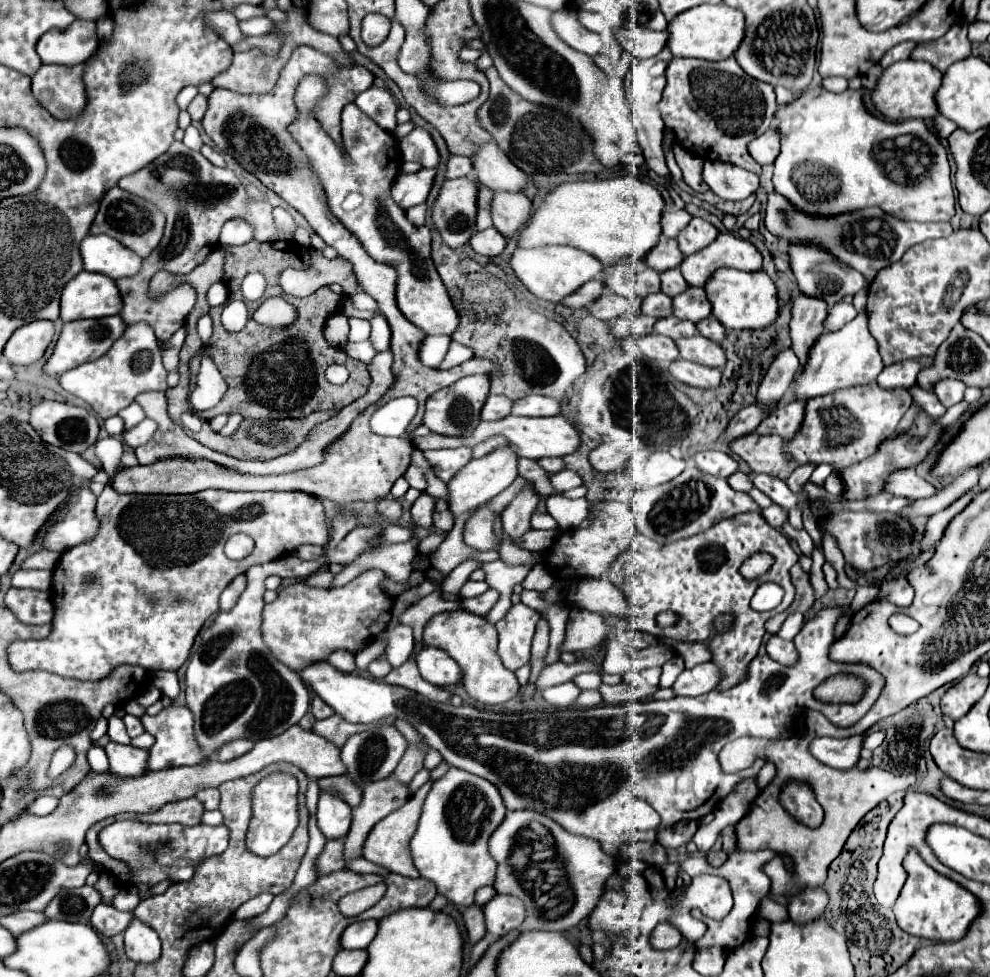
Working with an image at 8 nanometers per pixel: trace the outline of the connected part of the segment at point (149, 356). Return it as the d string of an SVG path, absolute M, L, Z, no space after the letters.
M147 323L127 325L127 331L113 343L113 347L97 361L87 361L59 377L65 391L83 399L103 419L117 415L123 407L131 405L133 399L143 391L165 391L167 371L161 363L159 339Z

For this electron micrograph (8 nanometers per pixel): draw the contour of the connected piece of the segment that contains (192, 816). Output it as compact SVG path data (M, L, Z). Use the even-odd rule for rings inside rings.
M191 797L191 799L181 799L175 803L167 803L163 805L159 811L155 813L147 813L147 815L133 815L137 821L143 821L147 824L173 824L194 826L201 823L201 815L203 815L203 805Z

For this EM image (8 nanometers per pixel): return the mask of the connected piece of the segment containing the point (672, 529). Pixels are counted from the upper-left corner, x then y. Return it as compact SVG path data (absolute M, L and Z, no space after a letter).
M687 467L681 475L663 485L635 491L631 509L637 521L637 529L645 537L655 539L659 545L697 535L727 517L747 511L761 511L761 507L751 499L751 495L735 491L727 483L727 479L715 479L715 475L697 471L697 467Z

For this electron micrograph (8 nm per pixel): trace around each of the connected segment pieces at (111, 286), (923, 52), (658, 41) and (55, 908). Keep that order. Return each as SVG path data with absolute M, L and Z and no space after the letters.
M81 271L67 283L61 295L61 319L89 319L117 315L121 309L121 295L111 277L101 273Z
M963 17L961 25L955 23L941 39L935 39L931 43L919 43L911 59L915 61L927 61L941 73L947 71L947 67L959 59L965 59L971 55L971 41L967 39L967 25L971 21Z
M635 29L635 35L627 35L627 37L619 37L619 43L623 45L625 51L629 51L633 57L637 59L647 59L647 57L655 57L657 53L663 51L665 43L667 43L667 33L655 33L655 31L643 31L643 29Z
M83 885L79 889L61 891L45 909L47 919L61 919L73 923L87 923L93 909L101 903L99 891L95 887Z

